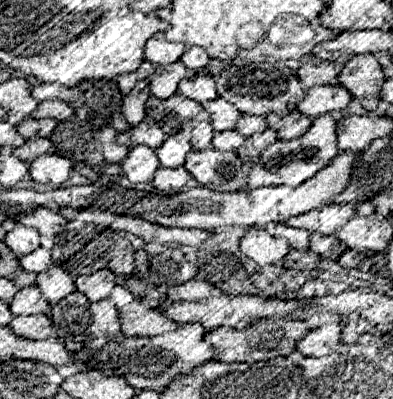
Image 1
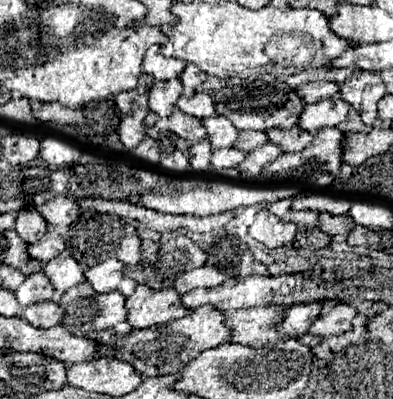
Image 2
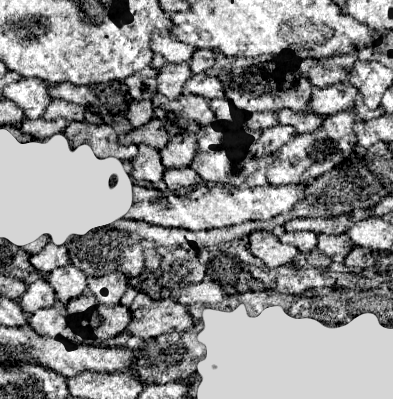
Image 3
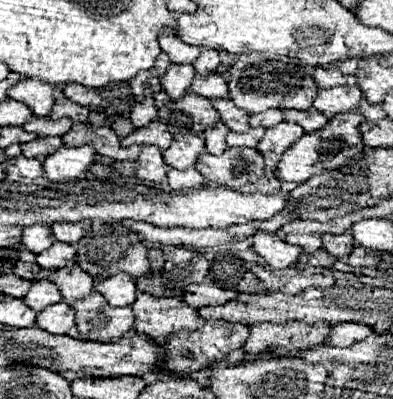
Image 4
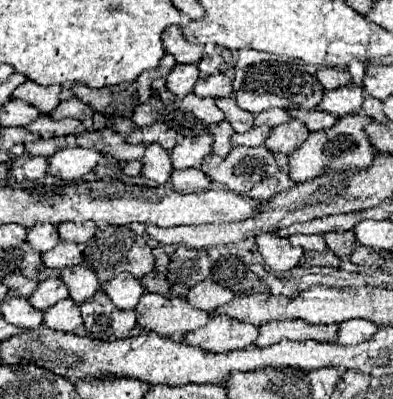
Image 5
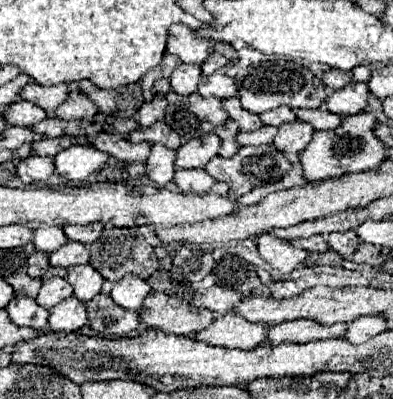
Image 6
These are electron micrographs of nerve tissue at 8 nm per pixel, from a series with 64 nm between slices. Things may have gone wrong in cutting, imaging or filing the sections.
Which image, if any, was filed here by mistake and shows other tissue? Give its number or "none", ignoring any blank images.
none

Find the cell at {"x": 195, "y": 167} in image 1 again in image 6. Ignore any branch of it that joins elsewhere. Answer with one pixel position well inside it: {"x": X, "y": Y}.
{"x": 254, "y": 166}

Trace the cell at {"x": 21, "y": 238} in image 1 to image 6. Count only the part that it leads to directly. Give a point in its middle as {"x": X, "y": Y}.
{"x": 47, "y": 238}

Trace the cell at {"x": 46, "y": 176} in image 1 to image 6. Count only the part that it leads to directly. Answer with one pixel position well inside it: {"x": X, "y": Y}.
{"x": 76, "y": 163}

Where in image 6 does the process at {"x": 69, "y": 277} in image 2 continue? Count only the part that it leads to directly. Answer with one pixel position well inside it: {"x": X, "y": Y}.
{"x": 87, "y": 283}

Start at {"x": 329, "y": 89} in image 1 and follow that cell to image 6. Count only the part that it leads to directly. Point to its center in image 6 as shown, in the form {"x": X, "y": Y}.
{"x": 351, "y": 101}

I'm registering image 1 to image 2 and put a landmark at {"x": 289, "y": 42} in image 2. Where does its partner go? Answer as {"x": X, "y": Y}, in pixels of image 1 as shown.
{"x": 294, "y": 25}

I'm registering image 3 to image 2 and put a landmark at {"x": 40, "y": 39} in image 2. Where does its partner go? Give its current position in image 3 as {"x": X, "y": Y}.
{"x": 45, "y": 22}

